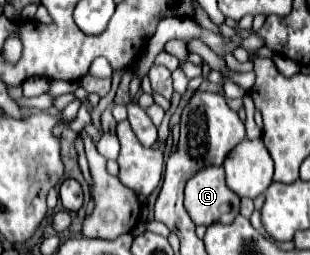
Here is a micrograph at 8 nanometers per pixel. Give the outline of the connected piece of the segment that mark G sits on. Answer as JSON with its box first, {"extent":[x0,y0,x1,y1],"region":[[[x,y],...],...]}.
{"extent":[185,168,241,224],"region":[[[203,168],[185,186],[185,206],[195,224],[229,224],[239,216],[241,198],[225,184],[225,170]]]}

